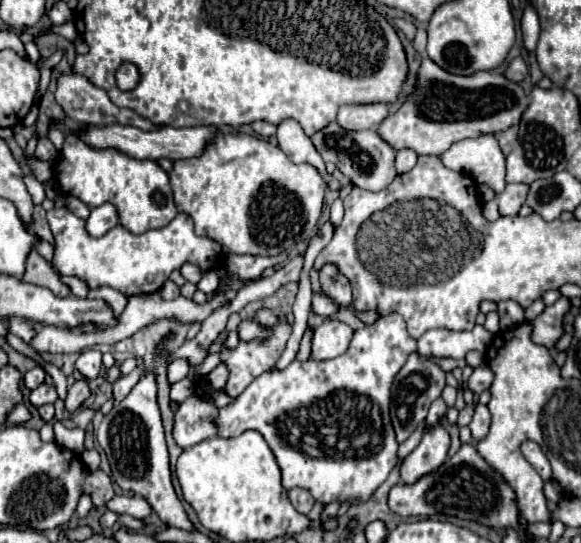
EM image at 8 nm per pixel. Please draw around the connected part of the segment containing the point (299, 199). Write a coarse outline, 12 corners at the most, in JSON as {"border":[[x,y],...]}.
{"border":[[254,135],[174,161],[194,231],[238,255],[312,237],[312,165]]}

